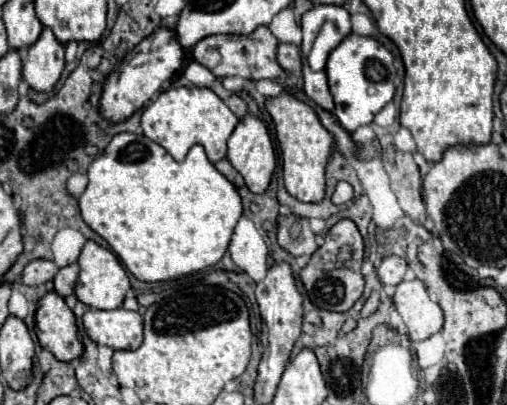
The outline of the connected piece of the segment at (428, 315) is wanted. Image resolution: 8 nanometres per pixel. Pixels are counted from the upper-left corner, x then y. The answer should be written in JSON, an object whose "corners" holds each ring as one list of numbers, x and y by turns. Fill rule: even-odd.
{"corners":[[421,280,401,282,393,294,393,302,403,322,409,328,409,338,413,342,427,340,429,336,441,332,443,328,443,310,433,302]]}

